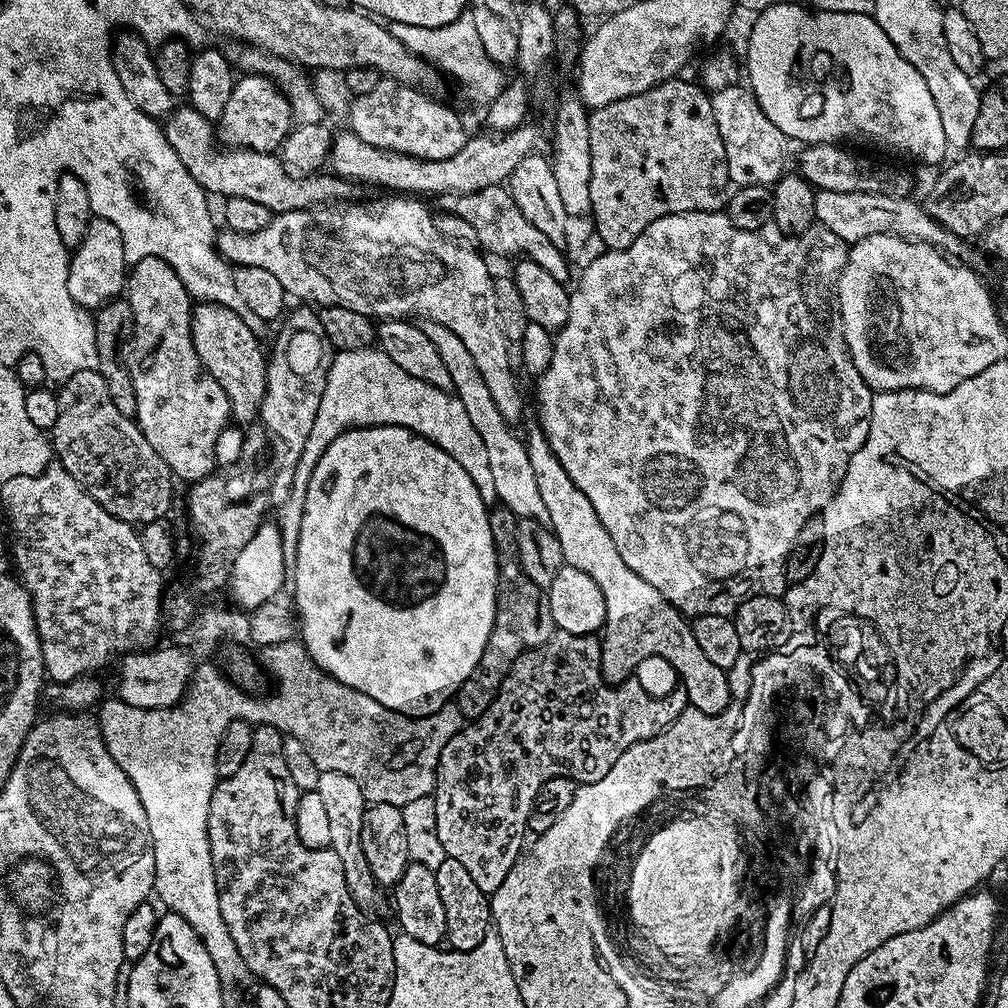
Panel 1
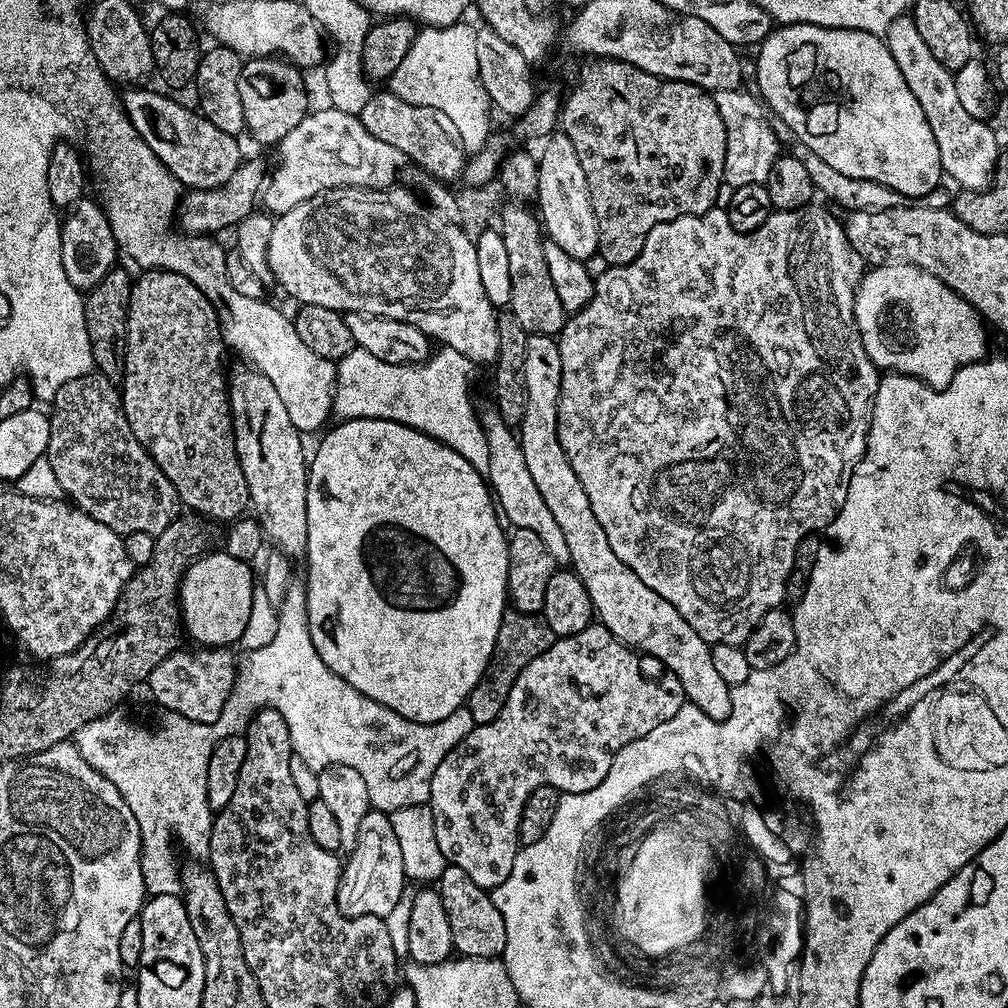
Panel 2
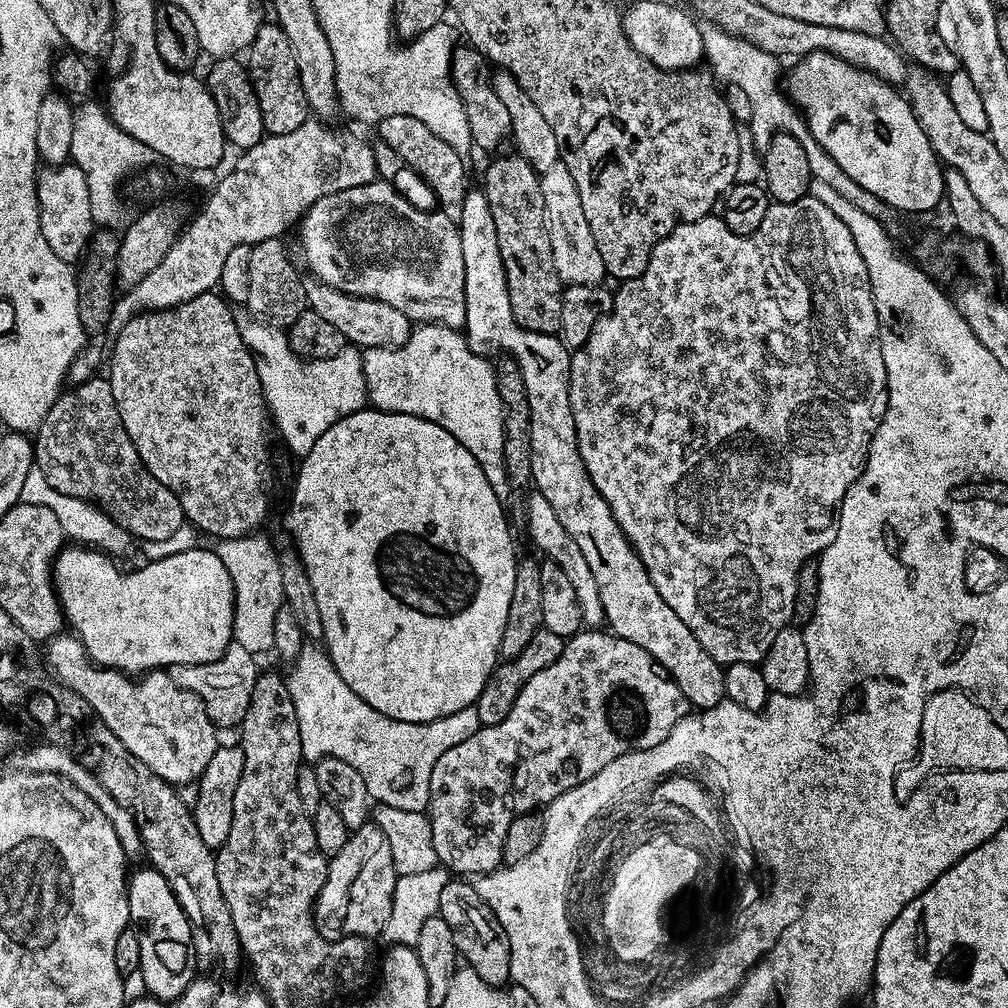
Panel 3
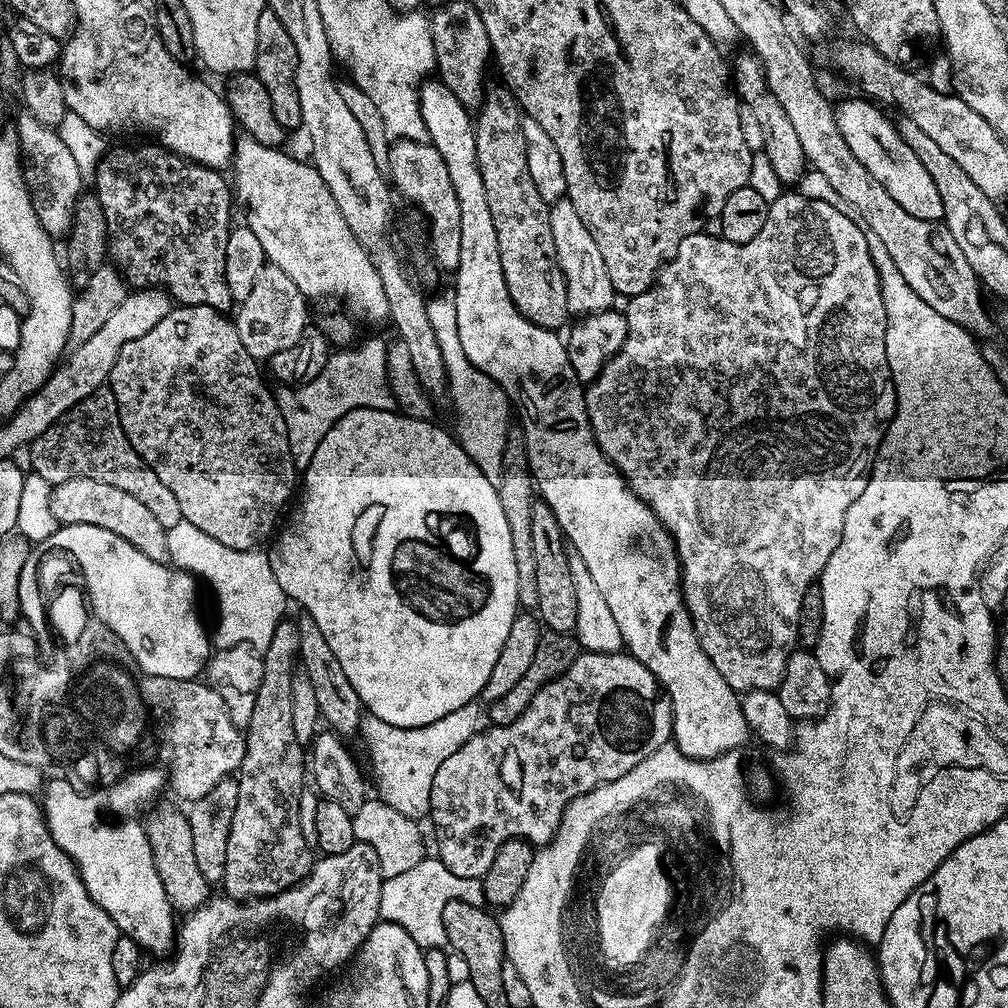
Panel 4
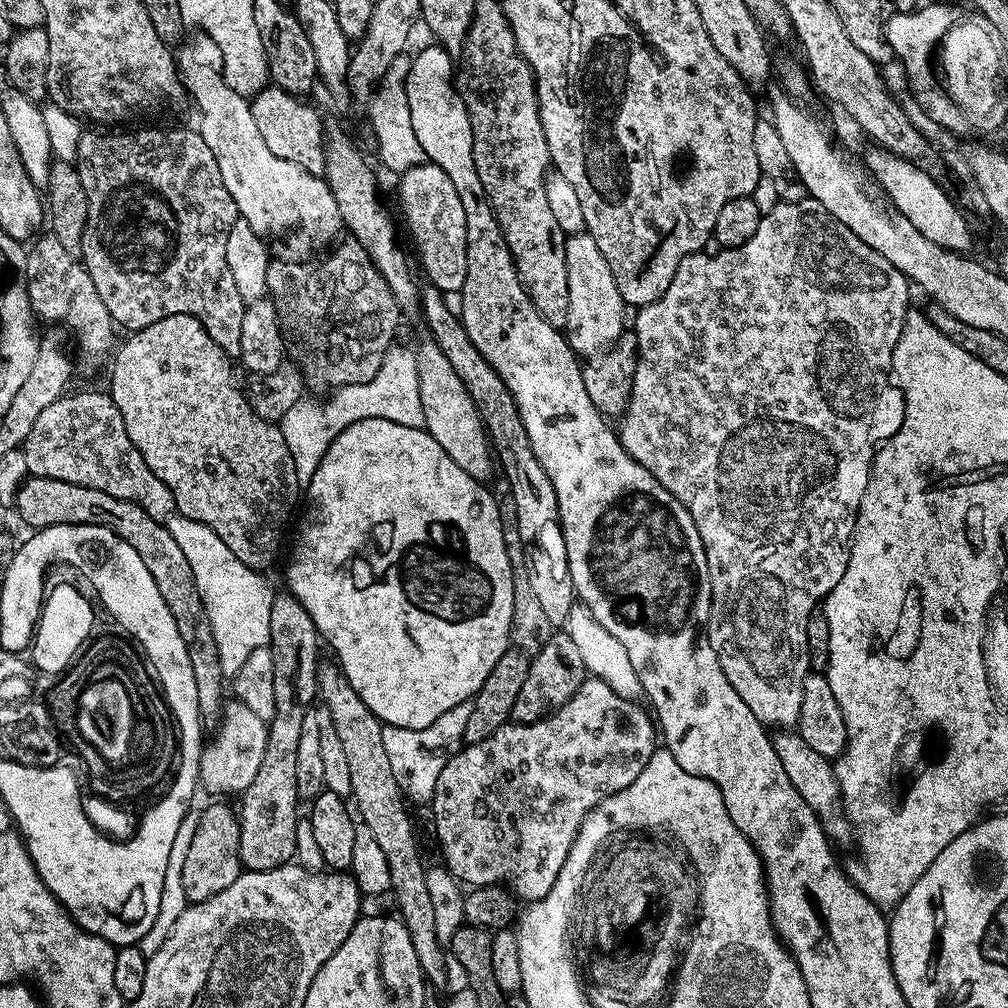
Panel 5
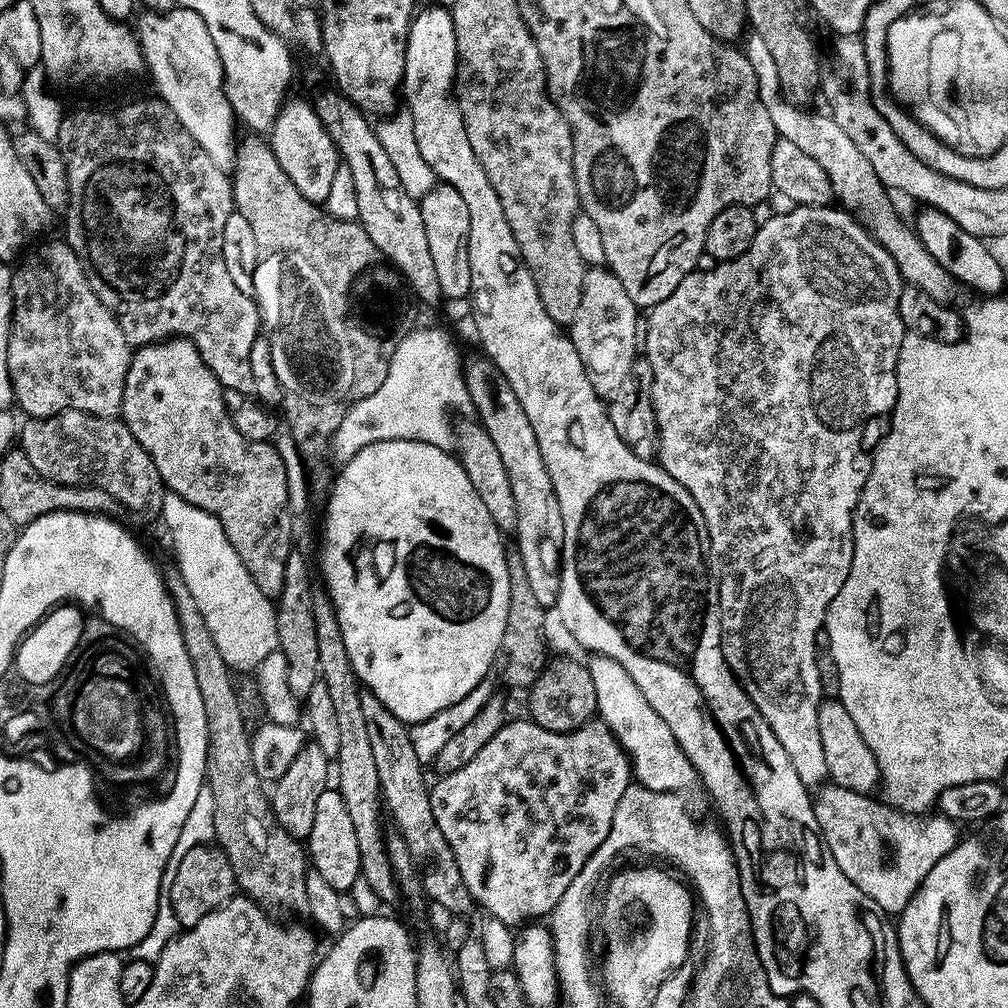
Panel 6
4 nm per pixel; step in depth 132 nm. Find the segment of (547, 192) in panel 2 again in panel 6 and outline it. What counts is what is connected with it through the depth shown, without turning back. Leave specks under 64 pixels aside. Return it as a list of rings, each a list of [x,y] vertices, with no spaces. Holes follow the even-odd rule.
[[[592,266],[585,271],[582,282],[582,306],[578,306],[578,314],[574,314],[574,322],[570,325],[570,335],[578,350],[578,358],[582,358],[582,366],[586,366],[590,386],[594,386],[594,390],[601,398],[611,398],[619,392],[630,374],[632,363],[638,359],[636,315],[638,315],[636,304],[630,302],[630,294],[626,294],[622,282],[618,282],[613,272],[609,272],[604,266]]]

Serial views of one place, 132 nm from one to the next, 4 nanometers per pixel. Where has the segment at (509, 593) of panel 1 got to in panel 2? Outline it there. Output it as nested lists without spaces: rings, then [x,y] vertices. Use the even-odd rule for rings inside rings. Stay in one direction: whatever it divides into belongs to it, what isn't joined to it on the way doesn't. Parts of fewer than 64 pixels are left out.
[[[515,610],[505,611],[502,622],[498,626],[498,638],[494,642],[494,650],[490,654],[490,662],[482,674],[482,678],[470,690],[466,707],[470,710],[470,718],[474,718],[476,725],[489,724],[502,714],[502,706],[506,706],[506,698],[522,670],[538,658],[558,637],[550,630],[550,626],[545,622],[543,615],[530,612],[518,612]]]

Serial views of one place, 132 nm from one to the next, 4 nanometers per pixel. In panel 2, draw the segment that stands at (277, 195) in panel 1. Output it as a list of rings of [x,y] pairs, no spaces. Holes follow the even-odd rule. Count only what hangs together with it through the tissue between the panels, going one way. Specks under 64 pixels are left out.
[[[132,86],[123,93],[124,113],[137,130],[151,152],[158,157],[167,170],[185,189],[220,188],[240,168],[244,154],[240,140],[210,122],[199,111],[187,108],[160,92],[151,92],[148,86]]]

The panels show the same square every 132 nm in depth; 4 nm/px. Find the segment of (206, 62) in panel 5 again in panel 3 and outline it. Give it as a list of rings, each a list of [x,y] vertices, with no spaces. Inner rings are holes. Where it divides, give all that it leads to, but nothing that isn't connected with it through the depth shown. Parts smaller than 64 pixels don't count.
[[[312,282],[307,285],[307,307],[314,314],[319,314],[325,322],[331,322],[338,330],[338,334],[344,336],[349,345],[361,350],[366,348],[397,348],[410,338],[414,327],[413,321],[402,314],[402,310],[394,310],[394,306],[386,306],[381,300],[371,300],[361,296],[351,296],[345,292],[339,292],[329,286]]]

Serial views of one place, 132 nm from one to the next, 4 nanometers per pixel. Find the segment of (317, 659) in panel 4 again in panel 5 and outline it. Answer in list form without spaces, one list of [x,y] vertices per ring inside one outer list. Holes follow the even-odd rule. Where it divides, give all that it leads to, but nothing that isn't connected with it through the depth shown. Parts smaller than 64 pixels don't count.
[[[335,662],[321,663],[317,667],[316,691],[319,703],[330,714],[334,730],[338,730],[338,738],[342,741],[350,769],[350,800],[355,815],[359,823],[365,824],[370,834],[374,834],[374,842],[378,842],[382,854],[386,854],[395,911],[410,934],[410,942],[414,942],[414,954],[418,954],[418,966],[424,971],[425,981],[433,989],[441,990],[448,984],[448,968],[444,965],[446,948],[435,933],[434,903],[427,890],[426,864],[420,861],[420,848],[416,845],[416,832],[412,829],[412,816],[408,813],[410,804],[398,786],[398,778],[394,778],[394,770],[390,770],[390,757],[386,755],[386,745],[382,743],[385,725],[368,709],[366,702],[358,698],[354,686],[350,686],[346,674]]]

